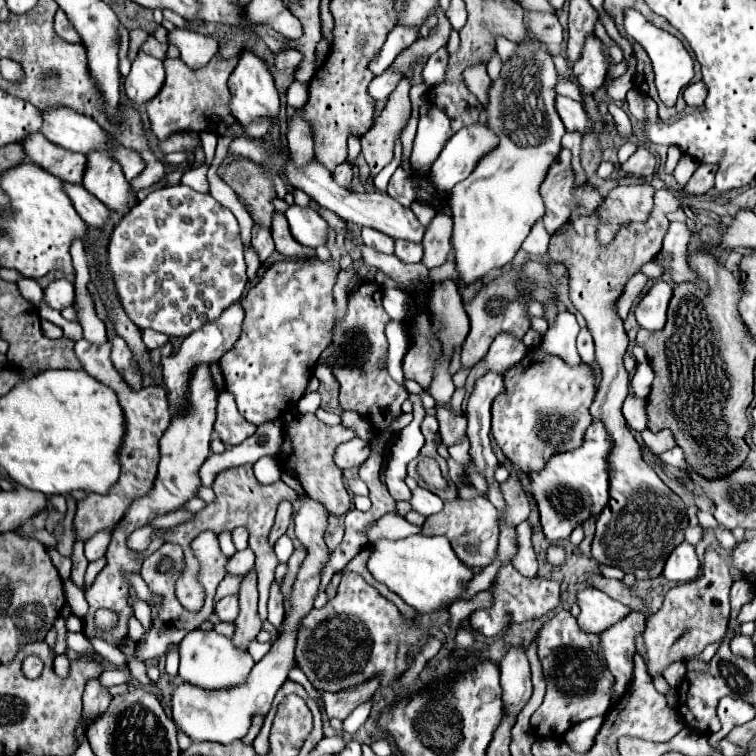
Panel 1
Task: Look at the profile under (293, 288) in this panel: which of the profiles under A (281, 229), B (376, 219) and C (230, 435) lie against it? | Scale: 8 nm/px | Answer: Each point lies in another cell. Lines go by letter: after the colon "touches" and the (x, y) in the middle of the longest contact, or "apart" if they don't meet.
A: touches (301, 259)
B: apart
C: touches (238, 409)

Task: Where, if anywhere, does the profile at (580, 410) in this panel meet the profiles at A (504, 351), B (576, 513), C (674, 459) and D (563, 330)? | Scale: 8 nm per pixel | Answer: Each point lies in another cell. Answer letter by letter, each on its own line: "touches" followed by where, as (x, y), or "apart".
A: touches (516, 361)
B: touches (545, 464)
C: apart
D: touches (559, 357)

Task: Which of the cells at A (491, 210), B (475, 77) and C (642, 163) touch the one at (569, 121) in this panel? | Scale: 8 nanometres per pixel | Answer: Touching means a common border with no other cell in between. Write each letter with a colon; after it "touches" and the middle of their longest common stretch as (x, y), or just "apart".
A: touches (559, 114)
B: apart
C: apart

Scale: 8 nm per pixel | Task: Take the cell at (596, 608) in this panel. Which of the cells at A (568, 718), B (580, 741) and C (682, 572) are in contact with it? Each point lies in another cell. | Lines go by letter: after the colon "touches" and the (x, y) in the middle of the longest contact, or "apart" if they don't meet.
A: touches (583, 630)
B: apart
C: apart

